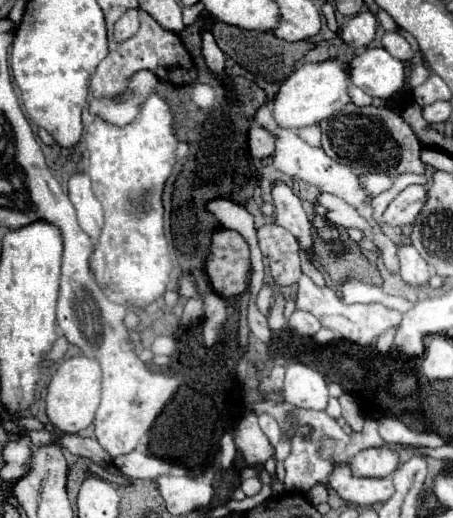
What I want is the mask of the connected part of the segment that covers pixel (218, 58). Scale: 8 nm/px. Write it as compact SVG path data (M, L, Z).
M202 32L202 54L204 54L210 70L218 78L222 78L224 82L228 82L228 76L224 74L224 60L226 60L226 56L222 54L222 50L218 50L218 46L216 46L216 42L214 42L214 38L212 38L210 32Z

